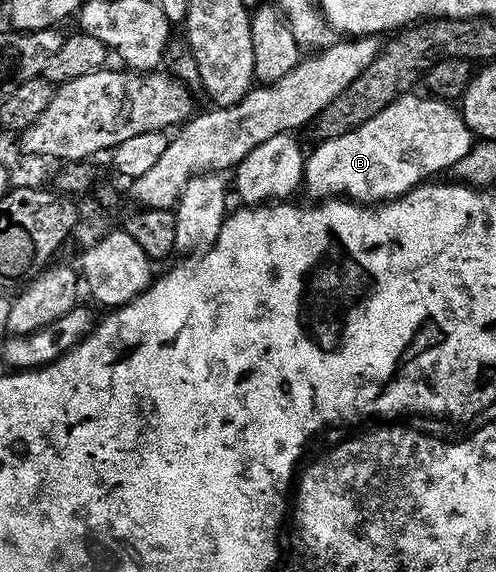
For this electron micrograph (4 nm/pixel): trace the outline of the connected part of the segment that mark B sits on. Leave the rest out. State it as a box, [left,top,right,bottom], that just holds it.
[304,95,475,207]

